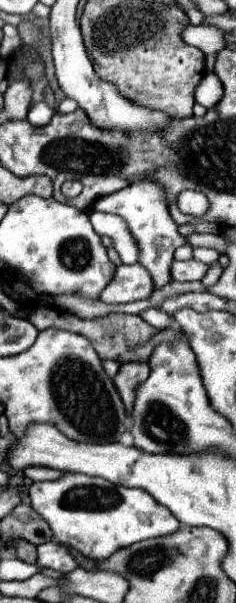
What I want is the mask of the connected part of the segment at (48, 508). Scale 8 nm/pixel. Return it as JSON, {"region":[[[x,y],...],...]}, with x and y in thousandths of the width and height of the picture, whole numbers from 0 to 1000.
{"region":[[[288,784],[246,798],[136,801],[119,818],[136,841],[220,874],[229,894],[407,930],[449,927],[559,900],[746,884],[763,874],[763,864],[695,837],[653,831],[636,818],[610,818],[610,811],[475,804],[432,791]]]}

